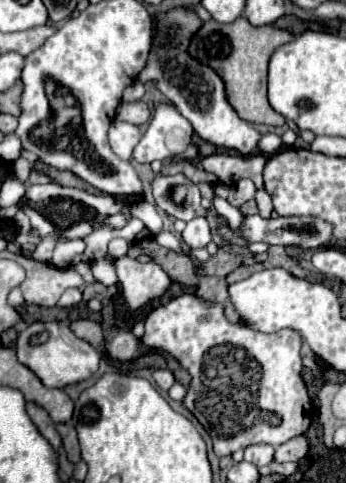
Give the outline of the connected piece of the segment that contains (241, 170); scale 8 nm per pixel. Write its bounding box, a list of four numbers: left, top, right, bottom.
[201,153,267,189]

